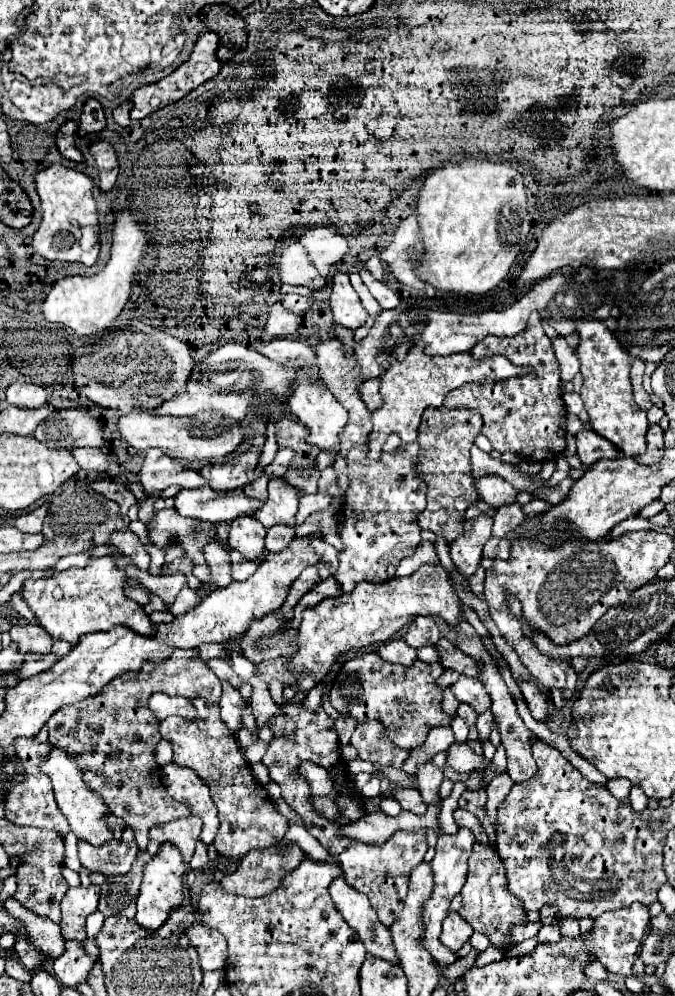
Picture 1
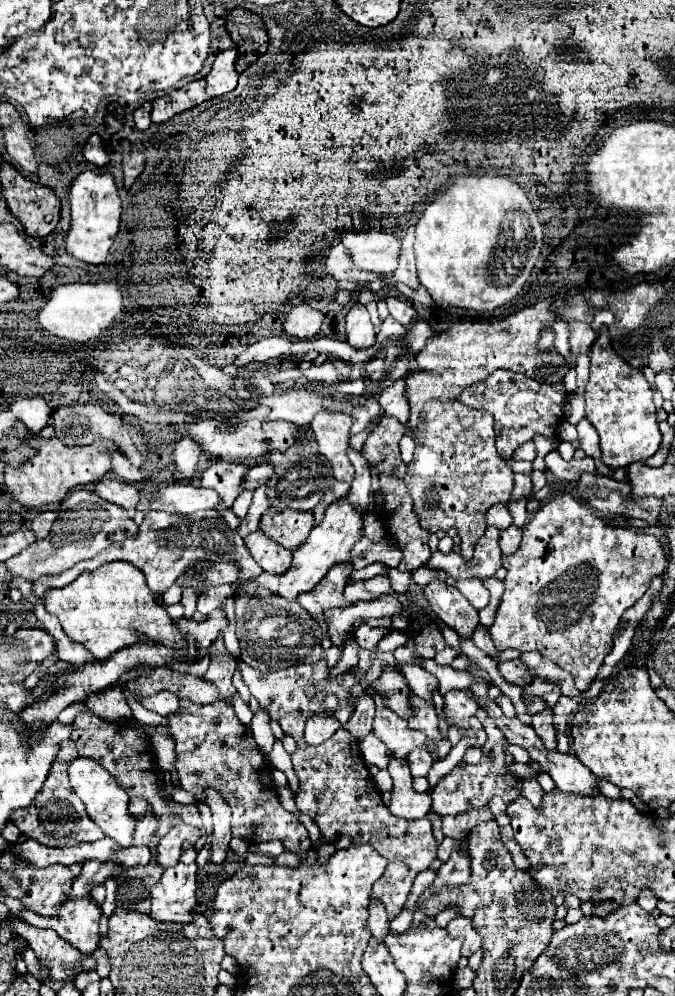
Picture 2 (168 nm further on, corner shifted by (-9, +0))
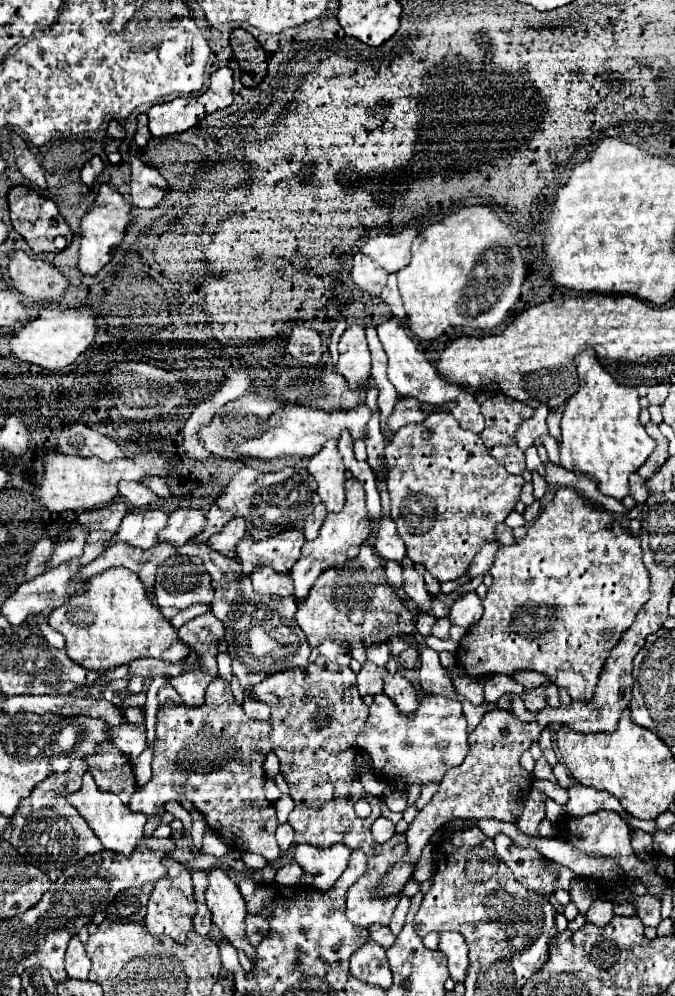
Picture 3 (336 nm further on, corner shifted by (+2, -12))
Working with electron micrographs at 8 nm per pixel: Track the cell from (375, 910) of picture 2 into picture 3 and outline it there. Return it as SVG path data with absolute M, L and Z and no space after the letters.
M371 926L369 928L369 936L371 940L375 940L377 944L381 944L383 948L391 948L395 944L395 934L387 928L387 926Z

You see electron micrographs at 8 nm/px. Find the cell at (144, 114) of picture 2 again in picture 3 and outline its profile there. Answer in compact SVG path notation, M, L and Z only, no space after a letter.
M139 114L137 118L137 132L135 132L135 142L139 146L147 146L147 142L151 140L151 132L147 126L147 114Z

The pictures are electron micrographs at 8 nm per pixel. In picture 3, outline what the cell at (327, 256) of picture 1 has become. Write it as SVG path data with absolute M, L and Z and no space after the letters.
M405 228L397 234L385 234L367 240L363 254L381 264L387 272L399 272L411 260L411 242L421 234L419 228Z

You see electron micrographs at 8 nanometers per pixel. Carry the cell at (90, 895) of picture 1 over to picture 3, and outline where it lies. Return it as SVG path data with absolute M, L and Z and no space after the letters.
M73 936L69 942L69 948L67 948L67 954L65 954L65 970L67 970L69 978L85 980L89 974L89 966L91 966L91 962L85 954L85 946L81 944L79 936Z

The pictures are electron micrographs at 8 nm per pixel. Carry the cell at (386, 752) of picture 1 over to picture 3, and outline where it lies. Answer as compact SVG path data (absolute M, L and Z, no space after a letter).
M377 694L369 720L357 736L357 748L369 752L373 770L389 784L429 784L441 782L445 772L463 764L469 750L469 730L459 700L443 696L423 696L419 706L411 714L399 712L393 700L385 694Z

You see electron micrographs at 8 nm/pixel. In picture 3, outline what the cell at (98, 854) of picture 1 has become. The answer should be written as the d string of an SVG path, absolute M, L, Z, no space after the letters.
M217 676L217 678L209 684L209 688L206 689L203 706L189 708L189 706L177 704L177 702L173 702L173 700L165 702L165 704L161 706L161 710L157 712L157 726L155 726L155 730L157 730L157 740L155 740L153 776L151 776L151 780L149 780L145 786L139 786L139 788L137 788L137 792L135 792L135 794L131 796L131 800L129 800L129 808L131 808L131 810L137 810L137 812L145 812L149 818L161 820L165 810L163 807L159 808L159 806L163 806L165 800L177 800L177 798L185 796L185 798L189 798L189 800L193 802L193 806L195 806L199 812L207 814L207 822L209 822L211 830L213 830L227 846L231 846L231 850L235 850L235 852L255 852L255 854L261 854L265 860L275 862L275 860L279 858L279 846L277 846L277 840L275 840L275 830L277 830L279 824L277 824L277 818L275 818L275 808L273 808L273 804L271 804L271 802L265 798L265 794L263 794L263 784L265 784L265 780L267 780L267 778L265 778L265 770L263 770L263 762L265 762L267 754L271 752L271 722L269 722L269 720L267 720L267 722L261 722L261 720L251 720L251 718L247 718L245 712L243 712L243 708L237 704L237 700L235 700L235 696L233 696L233 692L231 692L231 688L229 688L229 682L225 682L221 676Z

